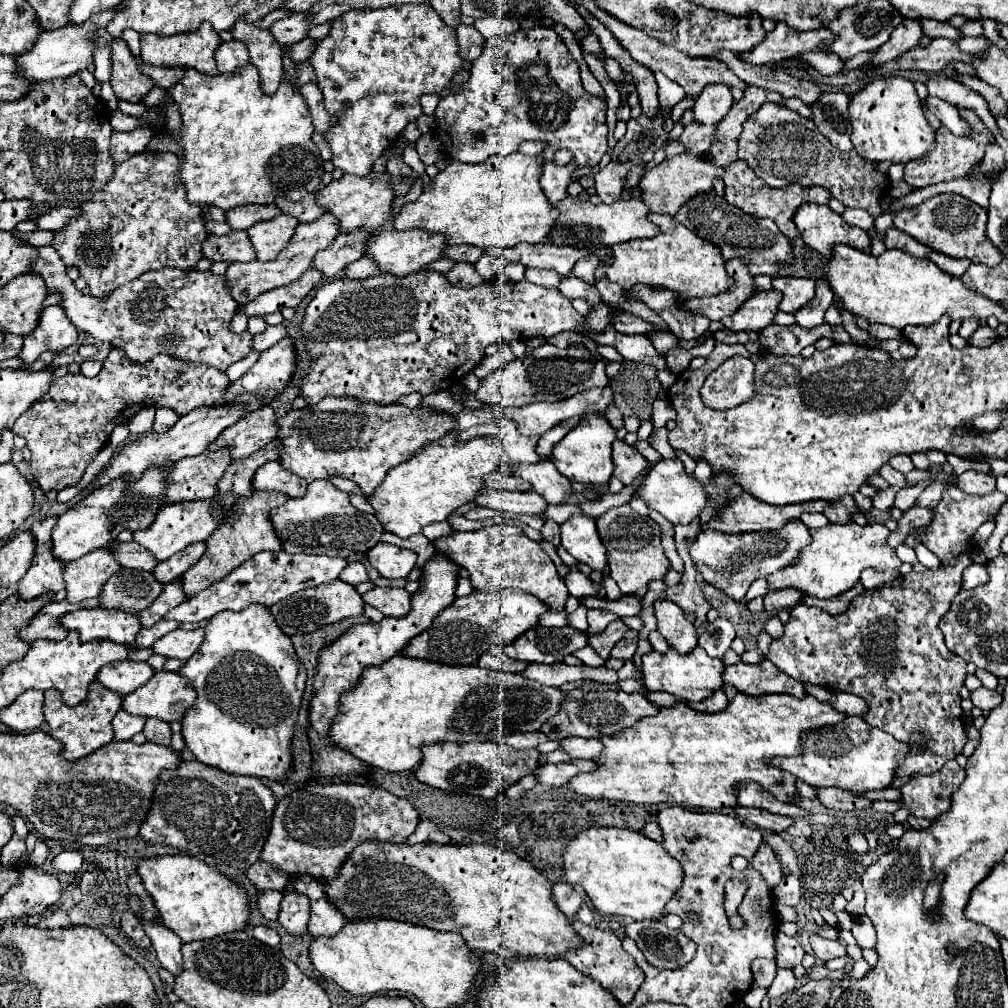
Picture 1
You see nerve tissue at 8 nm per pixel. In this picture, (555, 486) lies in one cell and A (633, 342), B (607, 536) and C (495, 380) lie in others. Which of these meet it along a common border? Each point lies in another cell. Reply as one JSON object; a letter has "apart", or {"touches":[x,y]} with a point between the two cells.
{"A":"apart","B":"apart","C":"apart"}

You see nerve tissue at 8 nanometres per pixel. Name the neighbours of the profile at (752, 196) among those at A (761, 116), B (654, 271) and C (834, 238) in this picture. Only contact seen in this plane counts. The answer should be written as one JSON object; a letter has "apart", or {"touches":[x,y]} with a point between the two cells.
{"A":{"touches":[785,185]},"B":"apart","C":{"touches":[798,208]}}

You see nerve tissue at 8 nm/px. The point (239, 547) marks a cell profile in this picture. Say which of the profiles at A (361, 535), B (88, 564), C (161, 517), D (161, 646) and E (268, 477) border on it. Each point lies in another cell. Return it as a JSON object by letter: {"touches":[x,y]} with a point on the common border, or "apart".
{"A":{"touches":[271,523]},"B":"apart","C":{"touches":[211,535]},"D":"apart","E":{"touches":[273,491]}}

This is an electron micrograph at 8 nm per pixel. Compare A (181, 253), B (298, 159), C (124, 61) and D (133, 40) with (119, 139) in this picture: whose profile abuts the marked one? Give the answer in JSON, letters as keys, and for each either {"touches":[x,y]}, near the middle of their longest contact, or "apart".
{"A":{"touches":[130,156]},"B":{"touches":[135,129]},"C":"apart","D":"apart"}

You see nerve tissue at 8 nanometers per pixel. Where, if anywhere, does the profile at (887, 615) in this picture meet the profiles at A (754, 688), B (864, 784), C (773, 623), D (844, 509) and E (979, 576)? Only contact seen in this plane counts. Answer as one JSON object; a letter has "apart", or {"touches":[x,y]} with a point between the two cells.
{"A":{"touches":[783,671]},"B":{"touches":[893,738]},"C":{"touches":[783,633]},"D":"apart","E":{"touches":[962,574]}}

